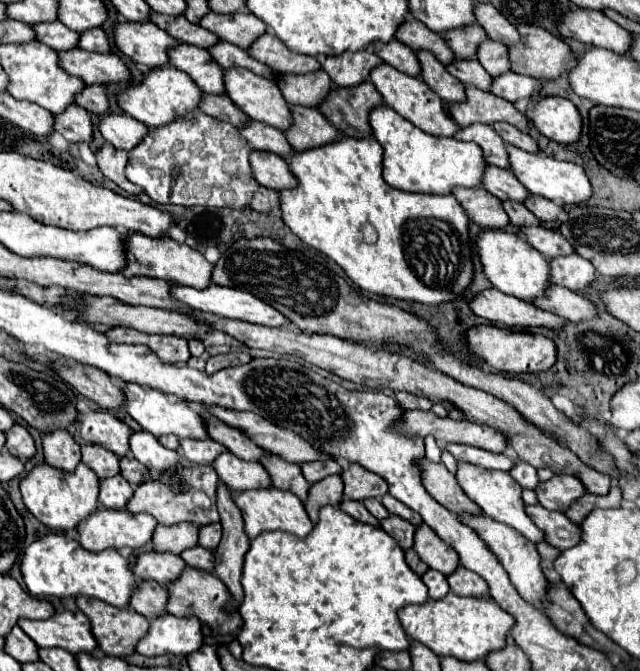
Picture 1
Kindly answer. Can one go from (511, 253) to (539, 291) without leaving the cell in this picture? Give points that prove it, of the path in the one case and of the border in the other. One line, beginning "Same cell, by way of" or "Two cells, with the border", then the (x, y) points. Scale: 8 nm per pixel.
Same cell, by way of (527, 291)

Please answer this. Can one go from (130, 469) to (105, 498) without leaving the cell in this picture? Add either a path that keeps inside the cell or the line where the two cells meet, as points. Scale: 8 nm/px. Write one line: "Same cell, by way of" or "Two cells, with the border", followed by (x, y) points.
Two cells, with the border (120, 475), (125, 480), (127, 480), (127, 482), (129, 482), (129, 484), (134, 489)

